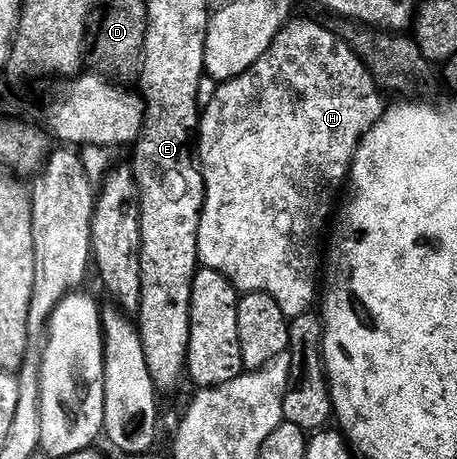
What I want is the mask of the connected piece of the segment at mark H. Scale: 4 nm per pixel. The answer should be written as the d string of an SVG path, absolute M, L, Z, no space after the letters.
M296 18L284 23L278 36L270 44L270 48L242 76L232 78L228 82L219 83L215 87L212 99L207 99L200 115L198 131L198 165L202 175L204 191L204 211L200 217L198 228L198 259L200 266L214 268L214 272L222 272L226 280L241 295L262 292L274 296L278 300L278 308L288 319L294 319L313 309L318 302L318 266L316 270L316 234L320 234L329 225L337 205L336 193L349 181L352 161L356 149L364 139L364 134L380 119L386 109L386 102L380 99L381 87L372 74L362 64L362 60L346 45L335 29L319 26L308 18Z

